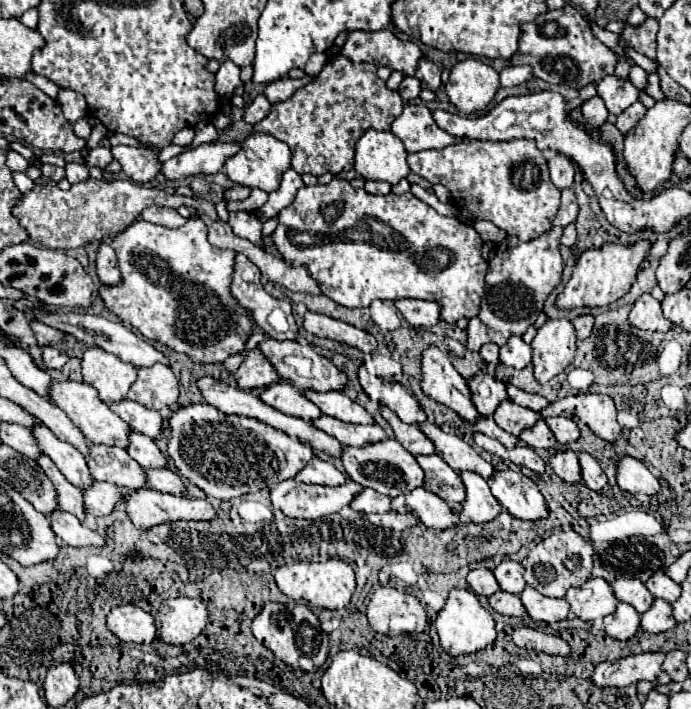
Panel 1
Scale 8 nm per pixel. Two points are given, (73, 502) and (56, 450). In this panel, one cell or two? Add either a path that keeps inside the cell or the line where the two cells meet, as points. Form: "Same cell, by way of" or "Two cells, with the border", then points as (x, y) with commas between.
Two cells, with the border (44, 455), (49, 456), (53, 460), (61, 474), (71, 484), (83, 489)

